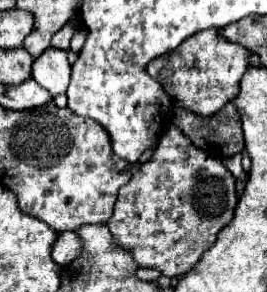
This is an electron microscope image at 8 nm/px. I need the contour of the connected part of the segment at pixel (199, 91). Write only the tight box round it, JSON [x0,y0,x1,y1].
[146,29,250,115]

